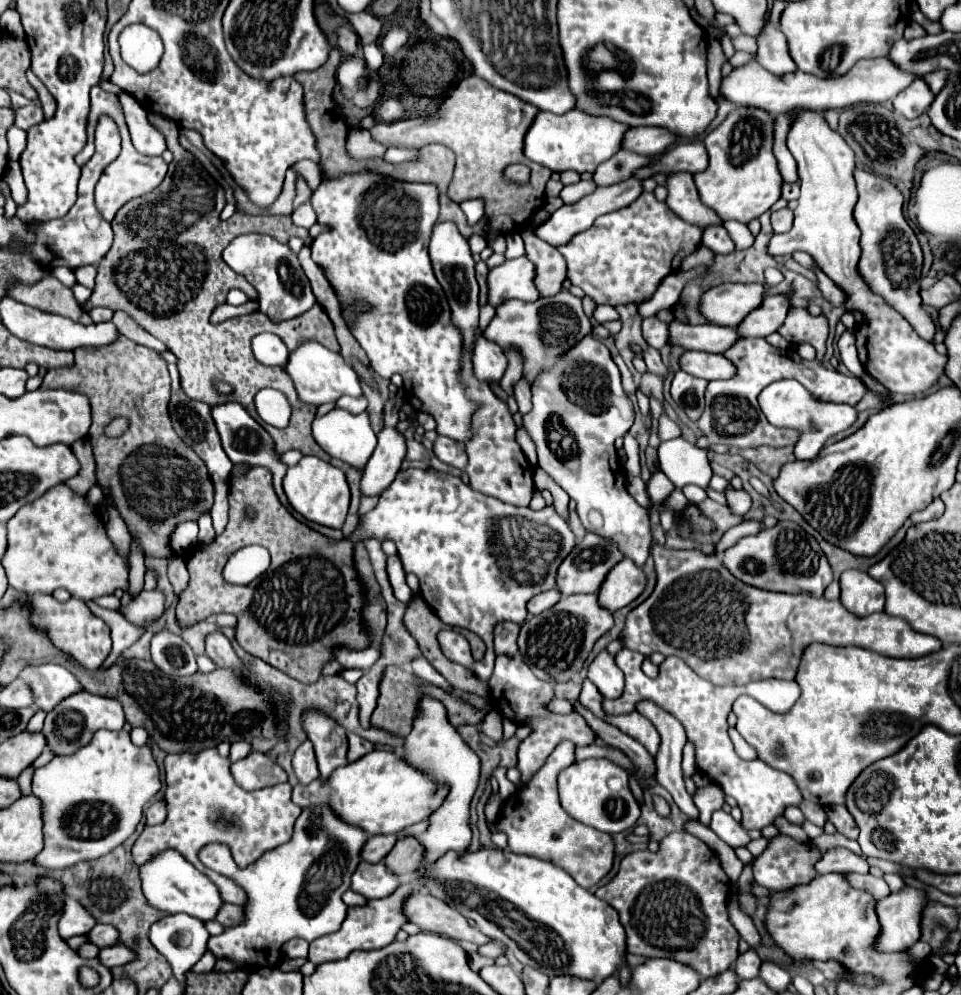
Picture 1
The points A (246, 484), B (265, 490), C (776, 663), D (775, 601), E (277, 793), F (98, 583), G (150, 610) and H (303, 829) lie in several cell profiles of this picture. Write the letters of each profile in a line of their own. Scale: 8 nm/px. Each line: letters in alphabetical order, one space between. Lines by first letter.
A B
C D
E
F
G
H

